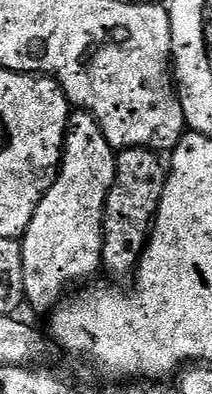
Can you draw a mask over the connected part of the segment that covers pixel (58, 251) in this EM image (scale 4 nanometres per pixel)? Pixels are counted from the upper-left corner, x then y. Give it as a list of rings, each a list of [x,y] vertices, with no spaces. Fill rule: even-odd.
[[[75,110],[68,115],[63,158],[59,161],[55,181],[41,198],[33,222],[29,222],[21,237],[23,295],[26,303],[32,304],[39,312],[50,313],[64,293],[87,282],[82,280],[100,271],[103,207],[107,192],[115,181],[116,155],[116,149],[105,138],[93,114]]]

